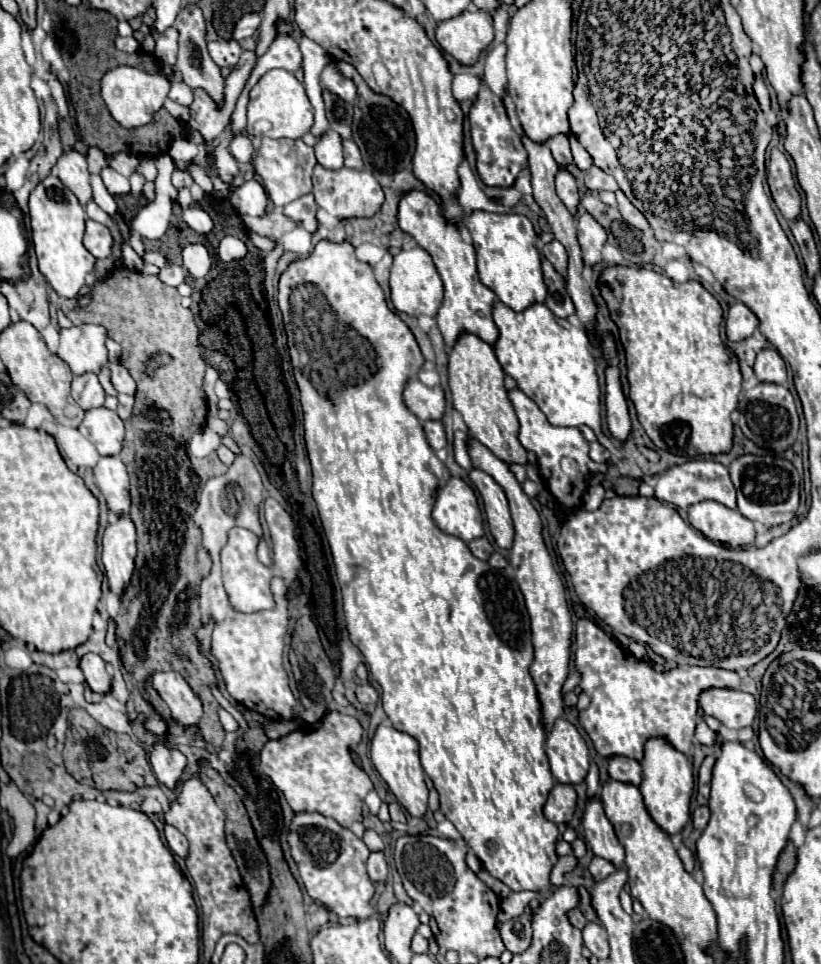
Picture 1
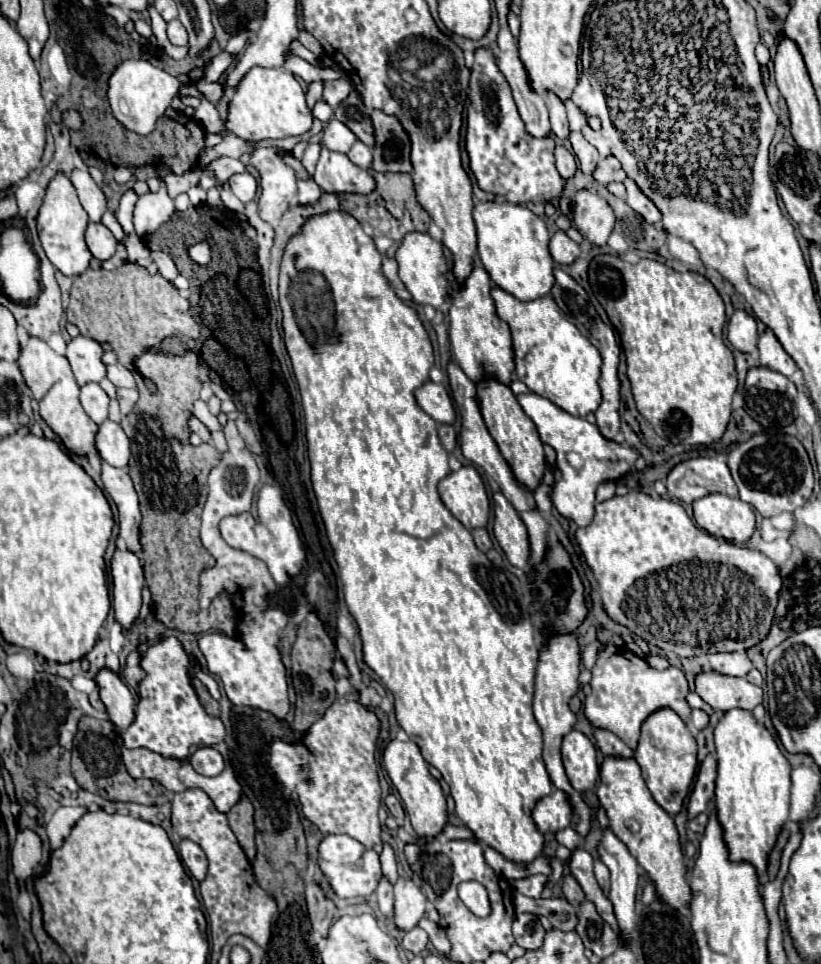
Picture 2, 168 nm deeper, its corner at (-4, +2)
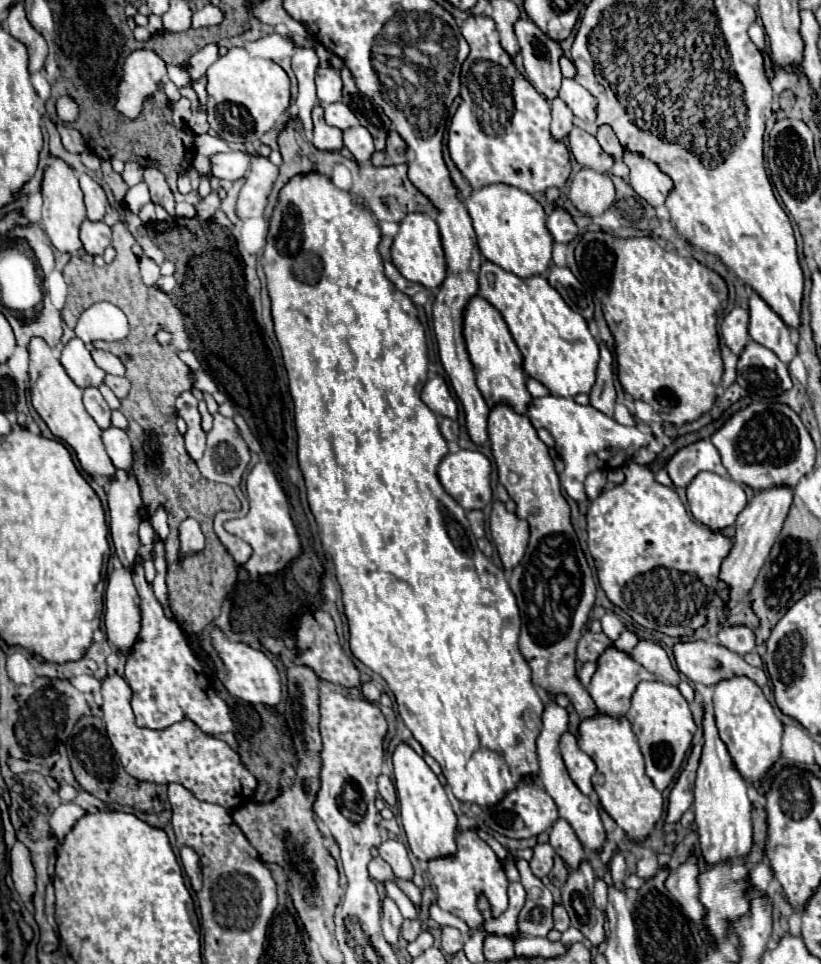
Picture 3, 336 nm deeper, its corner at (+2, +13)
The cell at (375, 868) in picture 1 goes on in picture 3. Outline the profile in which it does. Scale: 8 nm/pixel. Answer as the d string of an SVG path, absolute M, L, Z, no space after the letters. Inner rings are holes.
M386 895L382 899L382 931L384 931L384 937L390 945L396 945L396 941L400 937L402 921L404 921L404 917L402 917L398 905Z

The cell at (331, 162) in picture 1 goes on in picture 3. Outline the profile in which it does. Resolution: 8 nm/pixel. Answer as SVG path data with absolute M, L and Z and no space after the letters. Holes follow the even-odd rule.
M330 103L324 107L324 119L328 125L332 127L338 127L342 131L358 125L354 113L344 105L344 103Z

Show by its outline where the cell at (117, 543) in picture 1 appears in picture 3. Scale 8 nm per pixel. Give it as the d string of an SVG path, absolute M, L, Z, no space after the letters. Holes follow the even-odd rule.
M126 567L112 571L108 579L104 625L108 639L122 653L128 653L140 631L140 599L132 583L132 573Z

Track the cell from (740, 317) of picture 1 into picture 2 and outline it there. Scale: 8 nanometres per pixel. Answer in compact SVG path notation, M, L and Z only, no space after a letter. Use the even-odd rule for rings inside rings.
M736 310L728 322L728 340L736 350L750 354L756 360L756 366L760 365L758 338L757 320L754 320L754 316L744 310Z

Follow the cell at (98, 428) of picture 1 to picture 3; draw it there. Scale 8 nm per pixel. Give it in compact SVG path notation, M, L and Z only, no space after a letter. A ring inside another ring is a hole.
M110 425L108 429L102 431L102 443L104 443L106 453L110 455L114 467L128 471L132 465L132 447L130 447L130 439L128 439L126 431Z

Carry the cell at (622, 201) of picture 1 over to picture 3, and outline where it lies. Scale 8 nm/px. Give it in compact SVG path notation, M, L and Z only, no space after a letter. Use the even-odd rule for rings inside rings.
M624 151L624 163L630 169L630 187L646 203L650 203L652 207L660 207L672 189L670 177L664 175L652 161L632 151Z

